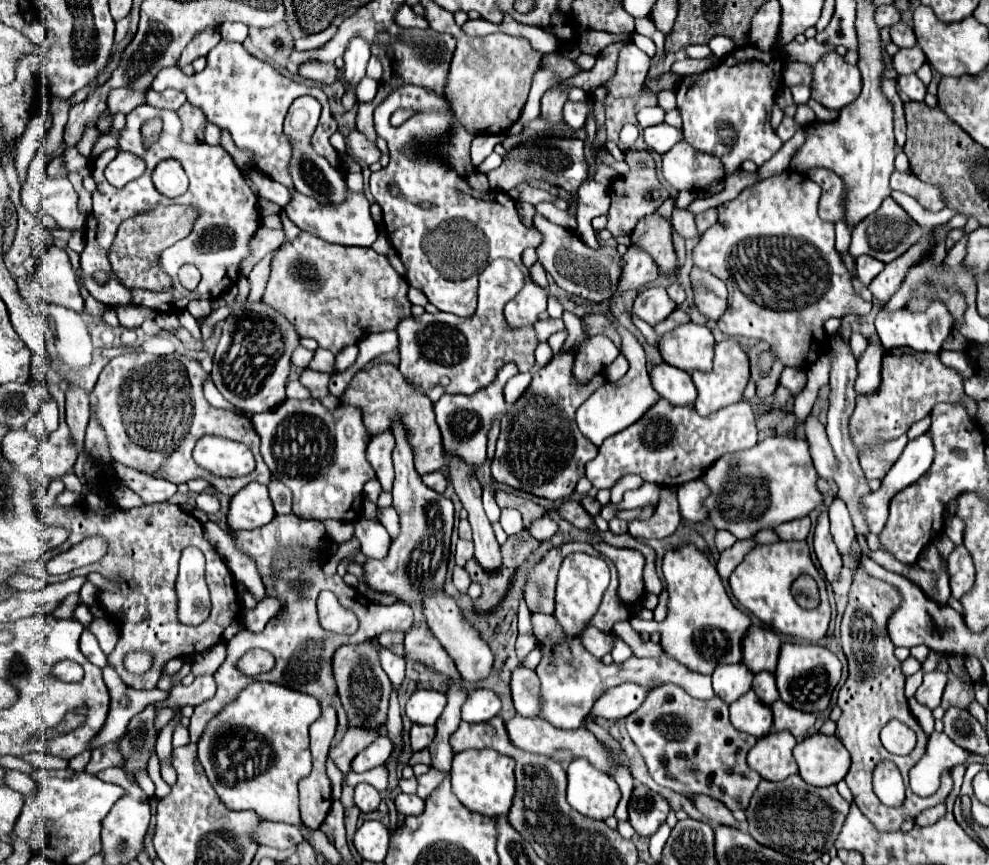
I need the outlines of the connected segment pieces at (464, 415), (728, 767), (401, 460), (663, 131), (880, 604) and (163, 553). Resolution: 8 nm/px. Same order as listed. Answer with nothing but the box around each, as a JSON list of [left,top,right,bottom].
[[435,365,519,465],[627,683,761,811],[365,417,453,603],[645,123,683,153],[835,543,953,833],[57,503,241,689]]

